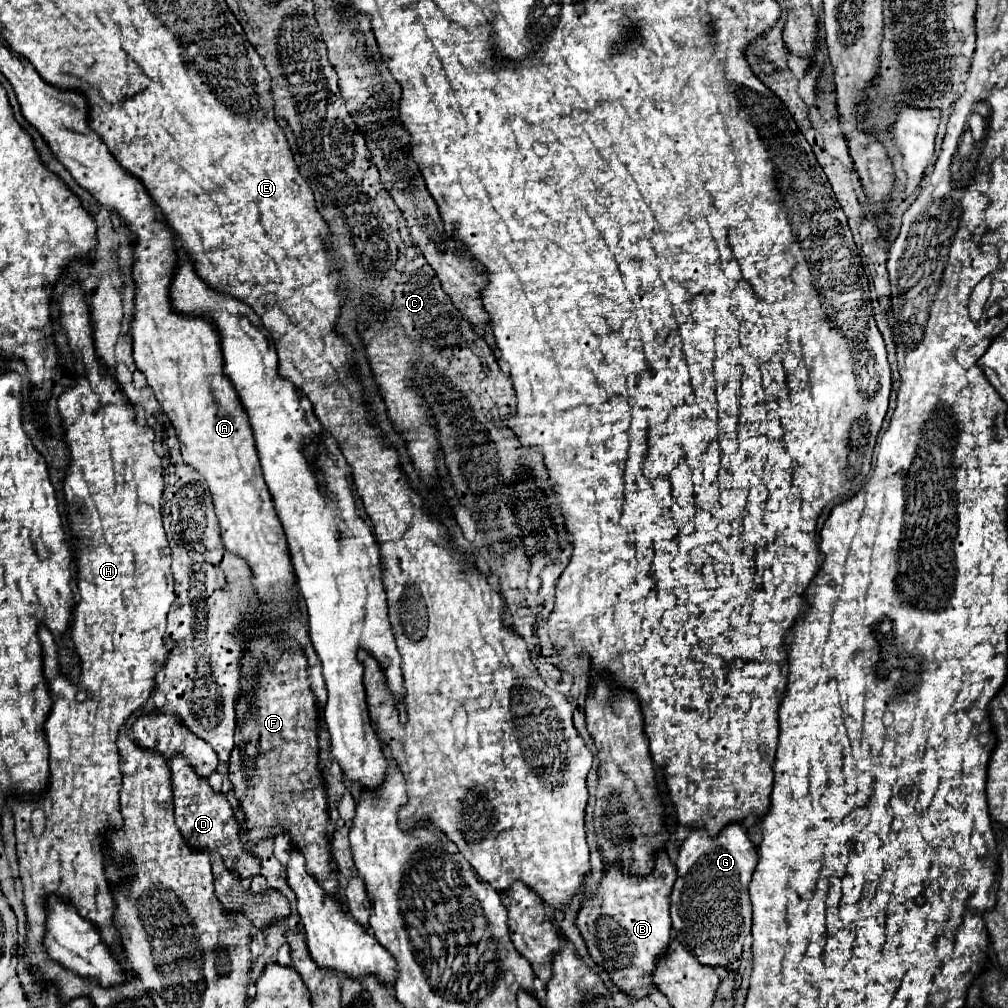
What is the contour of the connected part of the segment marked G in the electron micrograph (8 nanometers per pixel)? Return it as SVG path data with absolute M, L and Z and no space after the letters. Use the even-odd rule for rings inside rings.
M730 823L718 835L710 835L704 827L694 827L684 839L676 869L678 879L672 889L672 929L676 939L694 953L704 965L734 965L748 947L752 905L748 899L748 883L754 873L758 855L746 835L742 823Z

